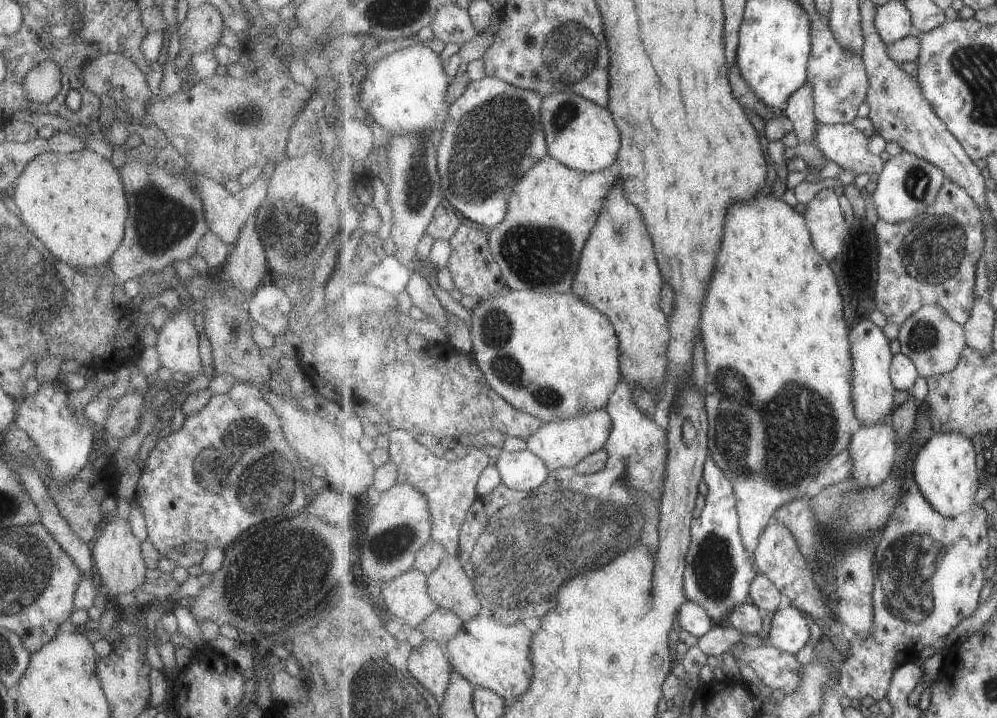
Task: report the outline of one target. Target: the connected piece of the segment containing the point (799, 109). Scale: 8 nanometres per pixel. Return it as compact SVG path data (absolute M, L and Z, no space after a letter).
M808 80L796 93L789 97L784 114L793 122L799 143L812 142L817 134L815 116L814 84Z

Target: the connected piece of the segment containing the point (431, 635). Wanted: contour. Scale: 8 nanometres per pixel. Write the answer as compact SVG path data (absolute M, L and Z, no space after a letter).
M439 607L430 614L419 627L427 639L435 639L446 645L460 631L459 624L462 620L450 610Z

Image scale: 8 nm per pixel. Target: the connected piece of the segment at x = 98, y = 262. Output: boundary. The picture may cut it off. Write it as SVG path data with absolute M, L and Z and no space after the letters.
M91 149L72 153L40 152L26 162L21 174L14 180L8 195L20 212L20 220L56 258L71 268L81 266L88 271L103 270L113 251L120 245L127 216L127 201L118 170Z

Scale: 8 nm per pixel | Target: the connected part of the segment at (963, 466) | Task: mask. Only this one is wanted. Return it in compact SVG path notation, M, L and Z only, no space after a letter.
M935 433L914 460L914 478L930 505L949 519L967 512L975 503L973 497L981 486L981 465L973 442L964 433Z

